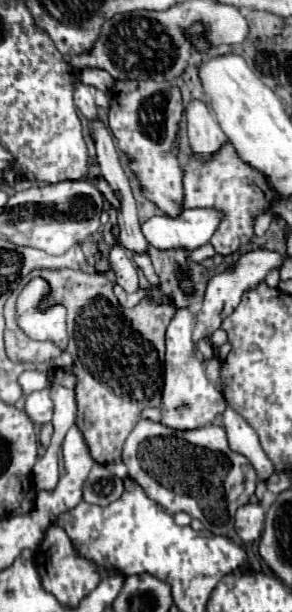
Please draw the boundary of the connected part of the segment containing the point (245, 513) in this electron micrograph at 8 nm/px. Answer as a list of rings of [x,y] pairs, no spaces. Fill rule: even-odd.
[[[247,503],[237,509],[235,515],[235,531],[245,543],[253,543],[261,537],[265,511],[259,503]]]

